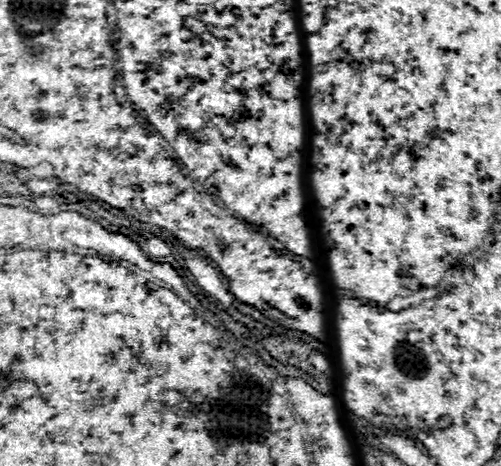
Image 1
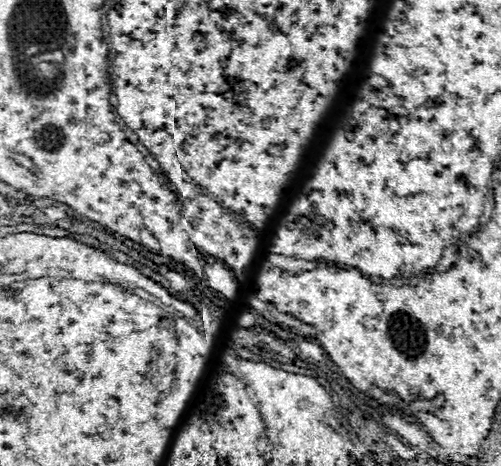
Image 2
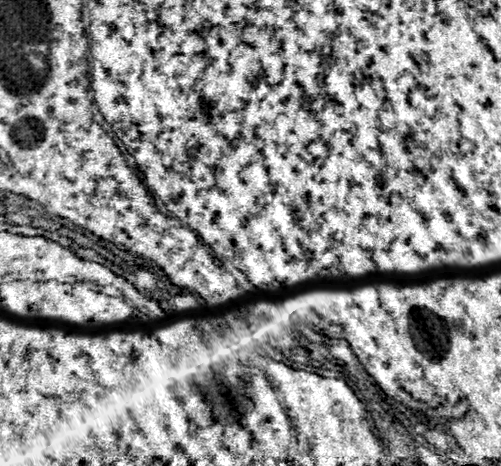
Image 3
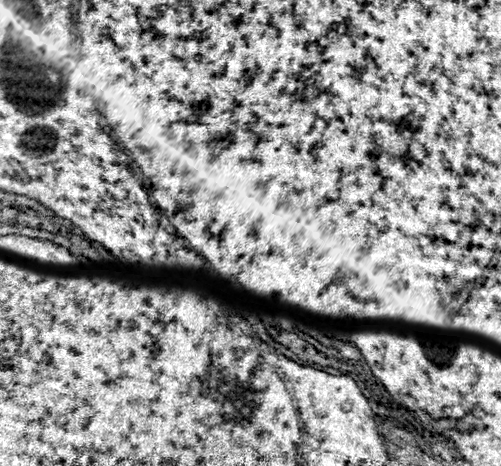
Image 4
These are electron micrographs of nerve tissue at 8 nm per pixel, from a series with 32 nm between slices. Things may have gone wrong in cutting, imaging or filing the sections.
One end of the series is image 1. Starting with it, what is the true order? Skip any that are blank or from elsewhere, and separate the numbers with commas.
1, 2, 3, 4

